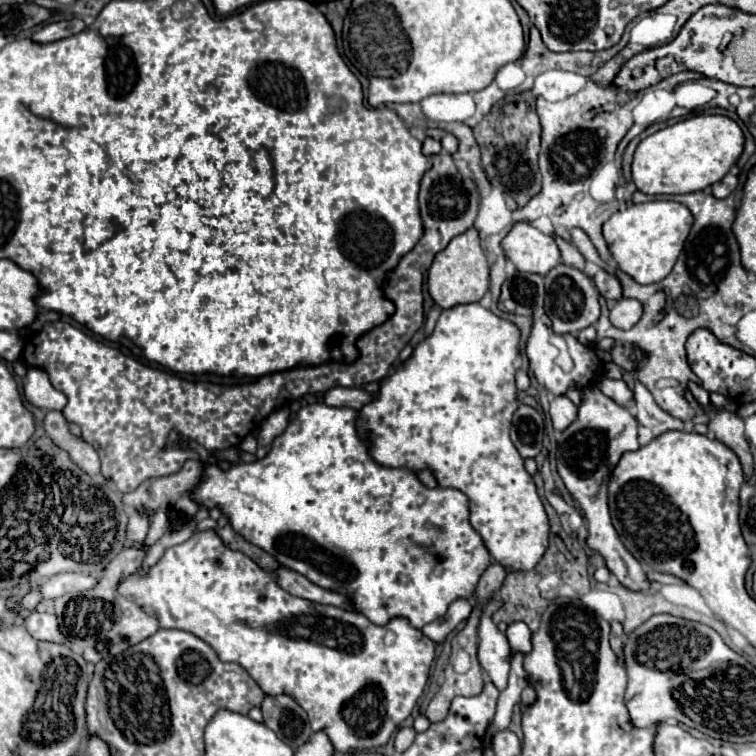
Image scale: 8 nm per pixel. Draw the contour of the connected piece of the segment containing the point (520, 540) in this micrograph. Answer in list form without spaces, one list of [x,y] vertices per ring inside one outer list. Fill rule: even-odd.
[[[458,304],[454,308],[442,310],[434,332],[430,336],[426,336],[422,342],[418,342],[418,346],[414,348],[414,352],[408,360],[396,362],[392,366],[392,374],[388,374],[386,378],[380,380],[380,384],[378,384],[380,388],[378,388],[376,396],[360,408],[360,412],[358,412],[360,418],[356,418],[358,434],[360,434],[360,438],[370,442],[368,452],[372,454],[376,464],[388,466],[388,468],[406,468],[406,470],[424,470],[424,468],[428,468],[428,470],[432,470],[432,474],[434,474],[440,488],[456,488],[456,490],[460,490],[468,496],[472,528],[480,534],[480,538],[482,538],[484,546],[488,548],[490,556],[494,558],[494,562],[500,562],[500,566],[504,566],[508,572],[512,572],[512,570],[516,570],[516,572],[518,570],[532,570],[540,562],[540,558],[544,556],[544,552],[548,550],[548,544],[550,544],[550,522],[548,522],[546,510],[544,510],[542,500],[536,492],[536,484],[534,484],[532,476],[524,468],[524,460],[520,458],[516,446],[512,446],[512,440],[510,440],[512,414],[516,412],[516,406],[520,406],[520,402],[516,398],[518,388],[514,384],[516,358],[518,358],[518,352],[520,352],[518,346],[520,346],[520,328],[510,320],[494,316],[490,310],[482,308],[480,304]]]

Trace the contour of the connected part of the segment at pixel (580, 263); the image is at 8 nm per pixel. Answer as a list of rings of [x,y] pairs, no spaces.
[[[554,236],[556,240],[556,246],[560,248],[560,254],[562,254],[562,262],[566,266],[572,266],[572,268],[578,268],[578,270],[584,270],[584,258],[582,254],[578,252],[578,248],[566,240],[562,240],[560,236]]]

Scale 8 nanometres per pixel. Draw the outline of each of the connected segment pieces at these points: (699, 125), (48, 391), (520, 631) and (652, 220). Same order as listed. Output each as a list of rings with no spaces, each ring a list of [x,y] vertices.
[[[700,114],[644,138],[632,160],[632,180],[644,194],[690,194],[722,180],[744,150],[744,134],[728,116]]]
[[[28,368],[24,378],[24,396],[36,408],[62,410],[66,406],[66,396],[50,384],[48,374],[40,368]]]
[[[512,622],[506,630],[506,638],[508,638],[508,644],[510,644],[510,650],[512,650],[512,656],[514,654],[528,654],[532,650],[532,642],[530,642],[530,628],[524,624],[524,622]]]
[[[654,200],[644,204],[632,204],[626,210],[614,212],[604,222],[604,240],[612,258],[618,262],[620,270],[626,272],[634,282],[652,284],[664,280],[678,260],[684,248],[684,240],[692,226],[690,210],[680,202]]]

